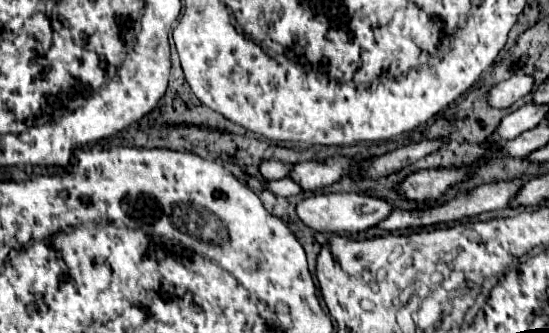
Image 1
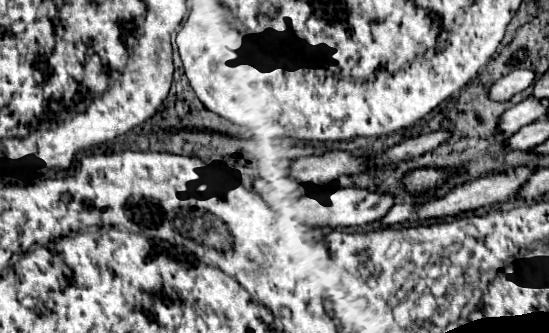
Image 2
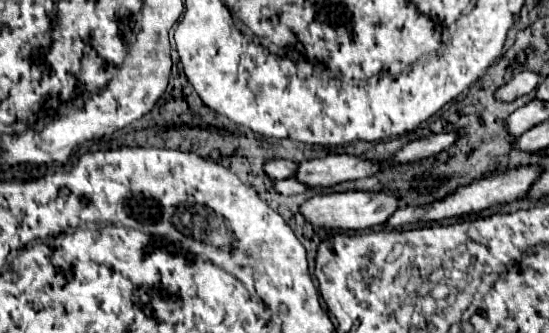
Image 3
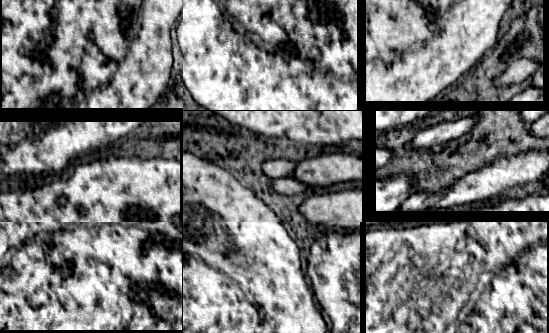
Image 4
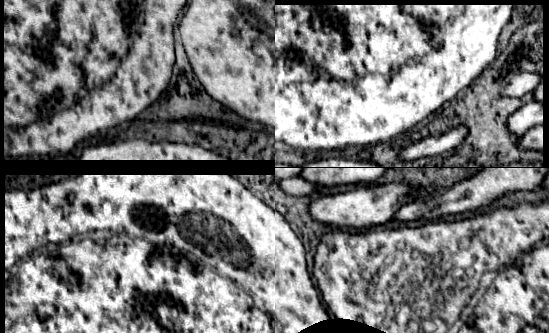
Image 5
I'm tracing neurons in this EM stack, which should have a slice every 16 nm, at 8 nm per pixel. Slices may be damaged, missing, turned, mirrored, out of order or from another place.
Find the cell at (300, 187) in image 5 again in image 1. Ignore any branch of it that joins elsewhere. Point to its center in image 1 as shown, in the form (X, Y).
(284, 187)

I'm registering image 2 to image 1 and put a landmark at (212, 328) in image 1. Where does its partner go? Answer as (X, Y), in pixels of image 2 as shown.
(214, 332)

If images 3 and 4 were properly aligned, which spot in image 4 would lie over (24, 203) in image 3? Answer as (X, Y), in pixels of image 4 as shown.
(20, 213)

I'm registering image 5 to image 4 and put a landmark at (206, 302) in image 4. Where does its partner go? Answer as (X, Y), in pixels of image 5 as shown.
(217, 310)

